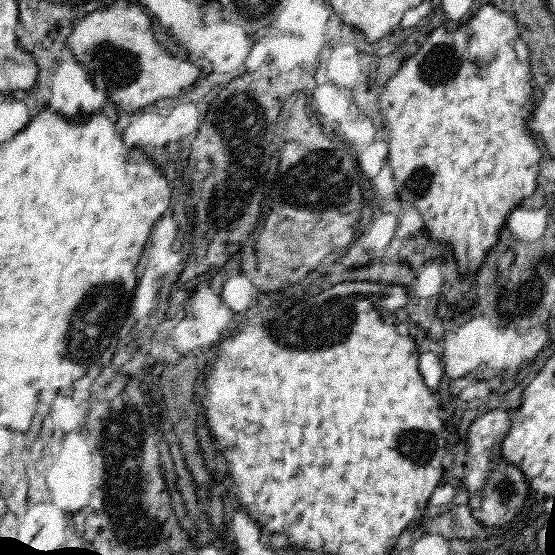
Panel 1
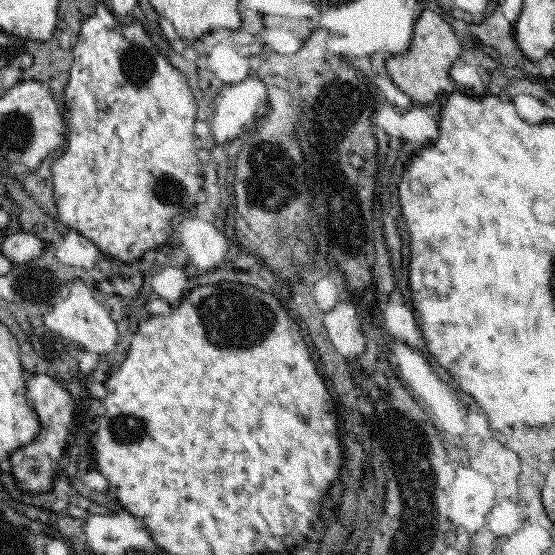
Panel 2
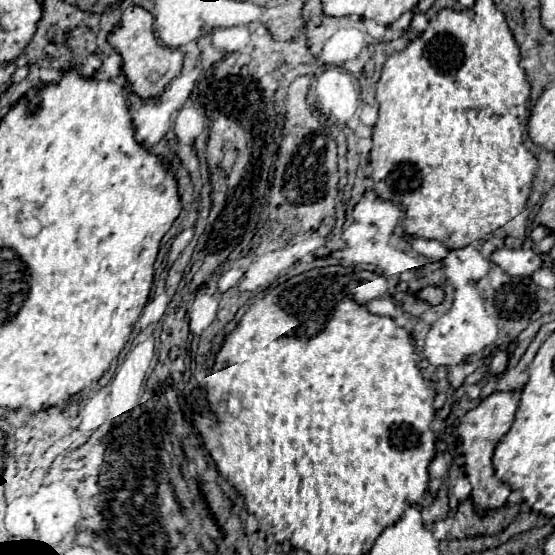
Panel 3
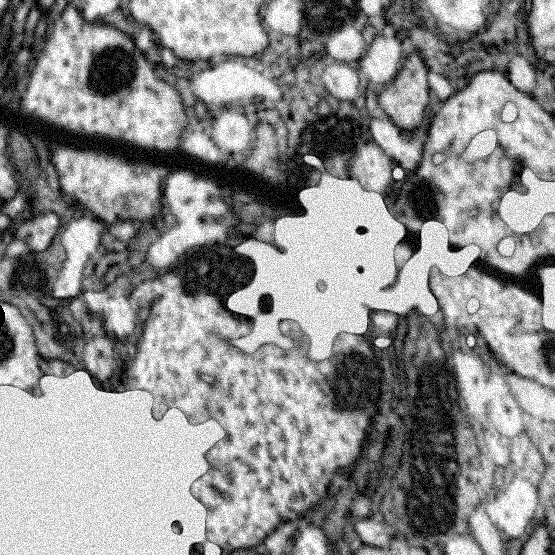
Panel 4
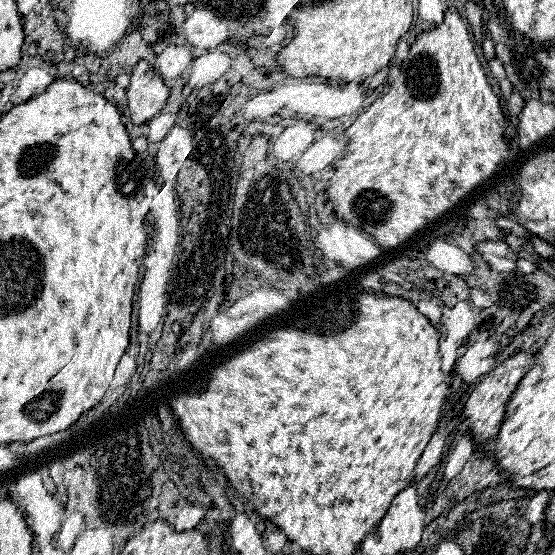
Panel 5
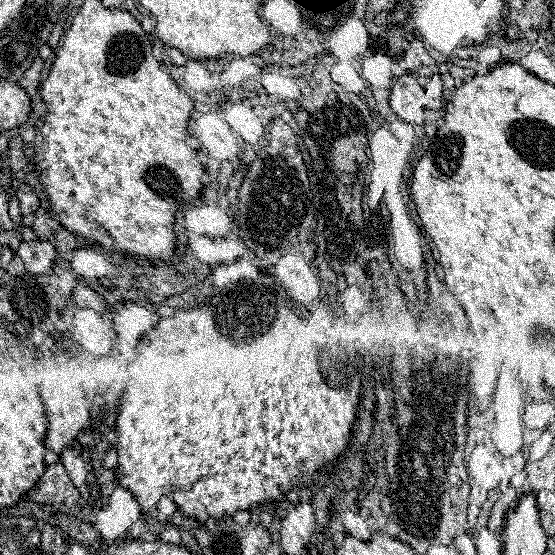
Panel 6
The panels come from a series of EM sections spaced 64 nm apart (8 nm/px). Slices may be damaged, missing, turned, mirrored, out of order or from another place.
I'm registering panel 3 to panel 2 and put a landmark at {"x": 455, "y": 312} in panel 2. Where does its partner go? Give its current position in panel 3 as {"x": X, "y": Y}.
{"x": 113, "y": 305}

